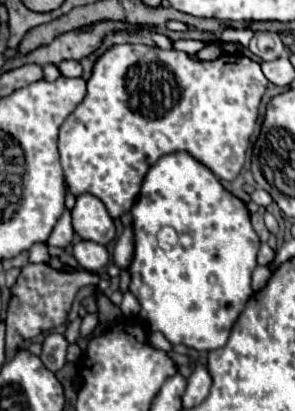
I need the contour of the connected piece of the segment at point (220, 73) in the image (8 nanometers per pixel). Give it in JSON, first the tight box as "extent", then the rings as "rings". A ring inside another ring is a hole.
{"extent":[59,44,269,218],"rings":[[[115,44],[111,48],[107,48],[97,60],[95,60],[95,66],[93,66],[93,72],[91,72],[91,78],[87,80],[87,96],[83,98],[83,102],[69,114],[69,118],[61,124],[61,130],[59,130],[59,154],[61,154],[61,166],[63,166],[63,172],[65,172],[65,180],[71,188],[71,192],[75,196],[83,194],[83,192],[89,192],[93,196],[97,196],[111,218],[119,218],[123,212],[129,212],[131,206],[135,204],[139,192],[141,192],[141,184],[143,184],[143,178],[147,176],[149,168],[165,154],[173,154],[173,152],[189,152],[197,162],[201,162],[205,168],[209,168],[219,180],[235,180],[241,166],[243,166],[243,160],[245,160],[245,150],[247,150],[247,144],[249,144],[249,136],[255,128],[255,122],[257,122],[257,112],[259,112],[259,104],[261,104],[261,96],[265,94],[265,88],[267,88],[269,80],[265,78],[259,62],[243,56],[243,54],[221,54],[219,58],[211,60],[211,62],[201,62],[201,60],[193,60],[187,52],[179,52],[179,50],[161,50],[157,46],[145,46],[145,44]]]}

